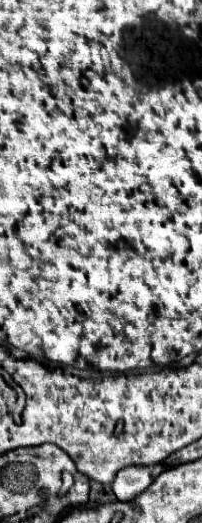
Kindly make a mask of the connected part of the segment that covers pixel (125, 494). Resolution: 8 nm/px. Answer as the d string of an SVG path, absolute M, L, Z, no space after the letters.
M127 467L113 481L113 493L119 501L131 501L155 481L155 467Z

